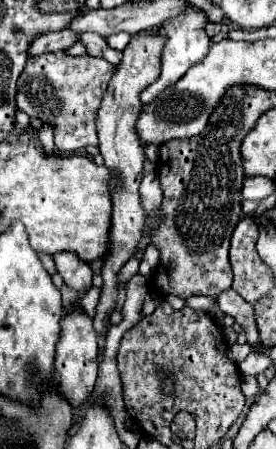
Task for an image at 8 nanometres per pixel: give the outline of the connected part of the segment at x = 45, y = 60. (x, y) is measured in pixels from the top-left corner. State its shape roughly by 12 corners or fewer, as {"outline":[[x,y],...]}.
{"outline":[[64,51],[30,55],[16,105],[54,125],[56,149],[96,147],[116,67]]}

